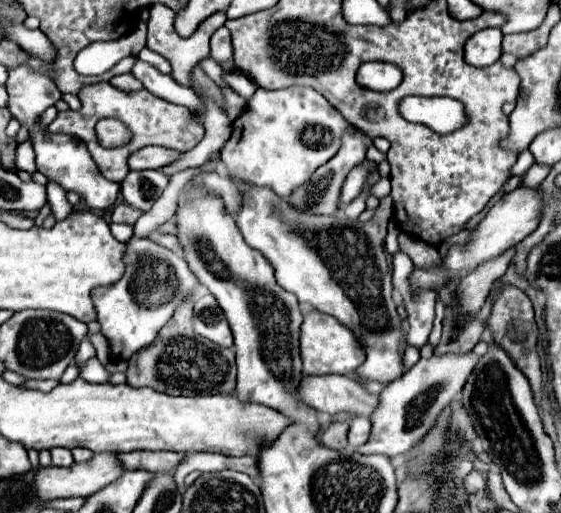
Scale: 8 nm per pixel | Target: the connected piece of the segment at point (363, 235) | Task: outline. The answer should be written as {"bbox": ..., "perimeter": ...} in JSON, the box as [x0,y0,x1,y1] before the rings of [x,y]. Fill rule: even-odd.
{"bbox":[234,177,404,383],"perimeter":[[[234,177],[238,185],[242,185],[242,209],[236,213],[236,225],[246,239],[246,243],[258,251],[264,253],[264,257],[272,263],[276,271],[276,281],[280,287],[286,291],[294,293],[300,303],[306,303],[322,313],[328,313],[336,317],[340,323],[348,325],[356,337],[362,341],[366,349],[366,361],[358,367],[356,375],[364,379],[376,379],[380,383],[390,383],[396,377],[404,373],[402,367],[402,353],[400,345],[404,339],[404,329],[402,329],[402,319],[396,313],[396,305],[392,301],[392,257],[386,251],[384,239],[386,239],[386,225],[392,215],[392,197],[384,197],[382,203],[376,209],[376,215],[360,223],[358,219],[350,221],[342,215],[314,215],[314,213],[298,213],[294,205],[290,205],[286,199],[278,197],[272,189],[264,189],[258,185],[250,185],[246,181],[240,181]]]}

